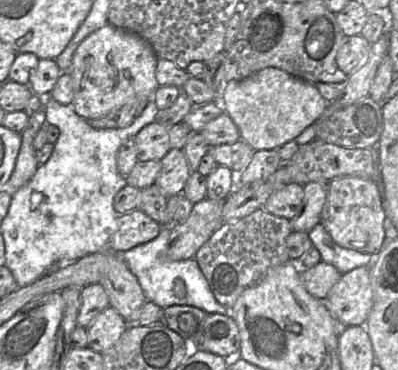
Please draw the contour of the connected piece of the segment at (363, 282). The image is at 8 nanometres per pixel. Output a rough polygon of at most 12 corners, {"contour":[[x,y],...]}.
{"contour":[[370,266],[342,274],[323,301],[341,328],[364,326]]}

